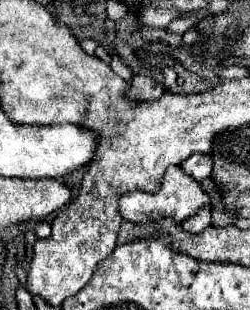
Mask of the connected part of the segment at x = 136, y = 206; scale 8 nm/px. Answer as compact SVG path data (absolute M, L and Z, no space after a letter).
M168 166L164 174L162 188L156 194L148 192L130 192L124 198L120 198L120 214L124 220L130 220L134 224L144 224L144 222L156 222L160 218L172 218L174 222L184 222L188 216L196 214L198 208L210 202L208 192L196 182L190 174L184 174L180 166Z

